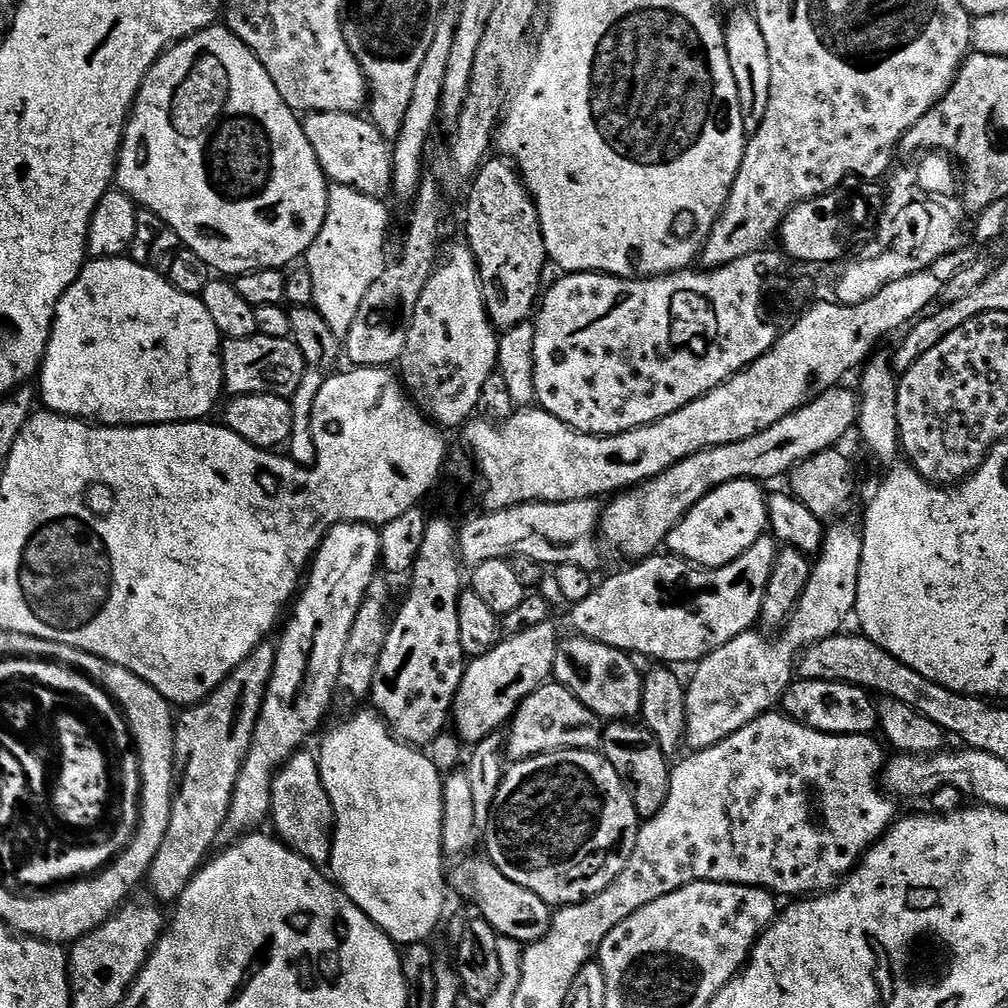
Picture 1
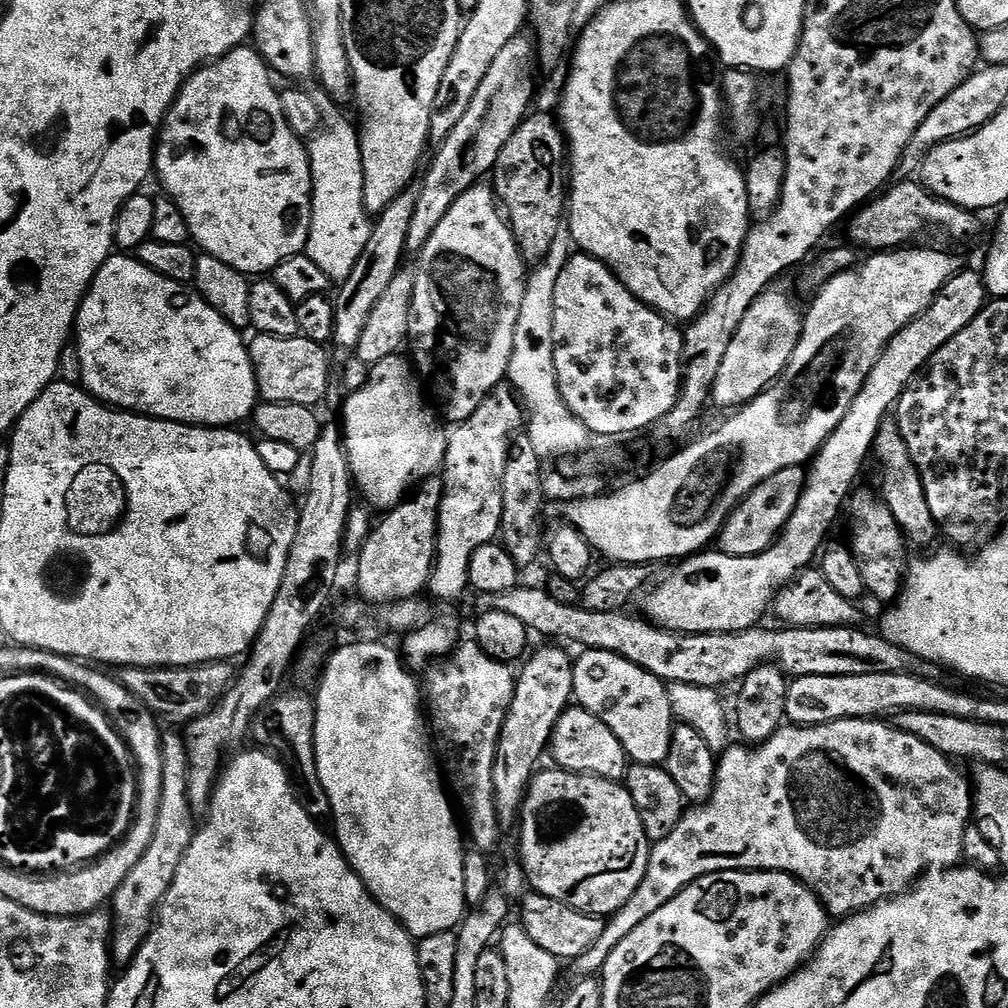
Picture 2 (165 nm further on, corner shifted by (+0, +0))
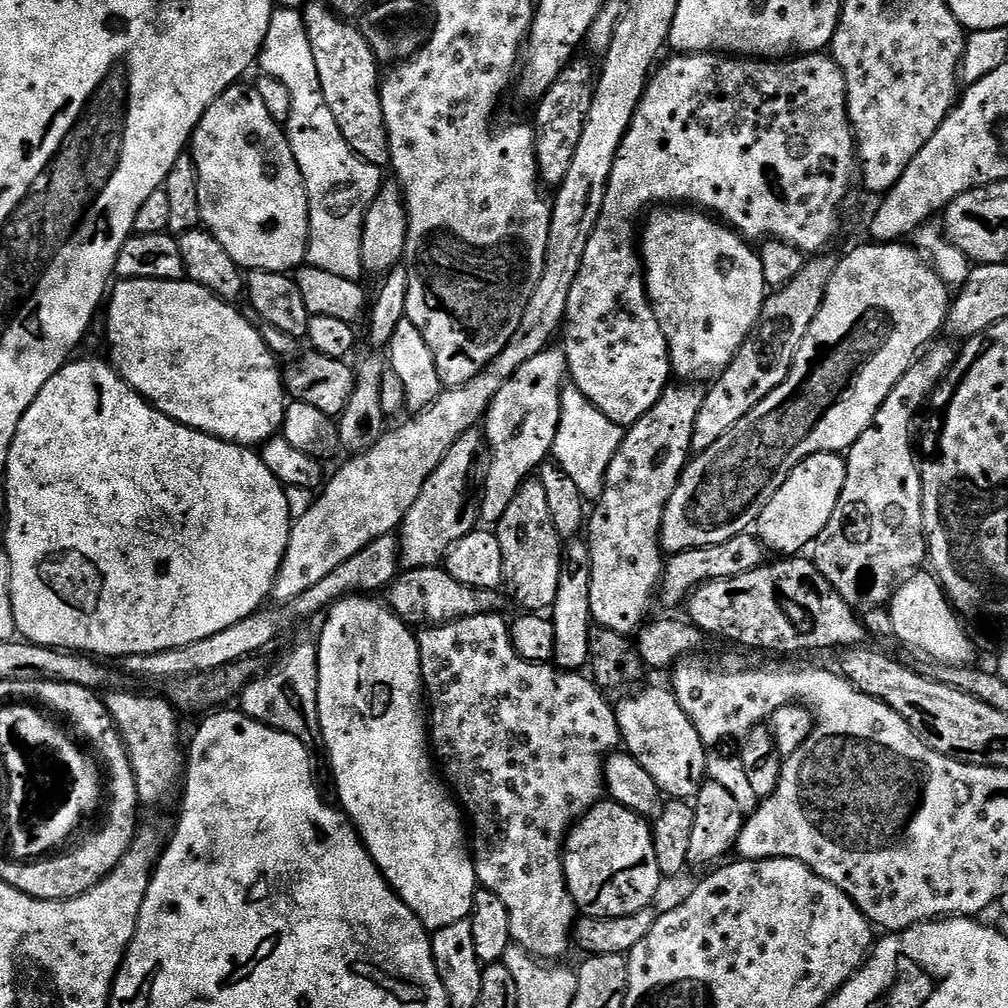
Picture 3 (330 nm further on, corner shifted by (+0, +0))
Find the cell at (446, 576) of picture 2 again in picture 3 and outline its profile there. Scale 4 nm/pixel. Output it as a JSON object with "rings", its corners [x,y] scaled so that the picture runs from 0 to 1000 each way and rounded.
{"rings":[[[545,343],[530,355],[518,359],[512,370],[490,391],[478,418],[478,433],[488,443],[484,452],[484,469],[480,472],[480,489],[474,492],[477,513],[491,517],[506,502],[516,481],[525,475],[548,452],[554,430],[556,391],[562,384],[563,360],[560,346]]]}

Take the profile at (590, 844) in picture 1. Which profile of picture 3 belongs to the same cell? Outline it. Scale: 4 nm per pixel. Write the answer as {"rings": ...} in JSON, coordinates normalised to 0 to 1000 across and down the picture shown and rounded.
{"rings":[[[606,792],[596,793],[567,818],[560,835],[558,854],[560,875],[571,897],[572,906],[579,911],[609,912],[628,908],[650,894],[651,884],[657,876],[644,814]]]}

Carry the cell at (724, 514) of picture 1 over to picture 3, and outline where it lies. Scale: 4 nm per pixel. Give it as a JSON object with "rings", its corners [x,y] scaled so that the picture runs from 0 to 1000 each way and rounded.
{"rings":[[[809,448],[804,450],[781,474],[775,478],[770,489],[765,492],[758,504],[751,511],[748,531],[763,549],[774,548],[775,553],[786,554],[803,543],[812,534],[812,530],[823,518],[823,510],[827,510],[827,502],[831,502],[831,494],[835,490],[835,482],[839,482],[839,456],[832,448]]]}

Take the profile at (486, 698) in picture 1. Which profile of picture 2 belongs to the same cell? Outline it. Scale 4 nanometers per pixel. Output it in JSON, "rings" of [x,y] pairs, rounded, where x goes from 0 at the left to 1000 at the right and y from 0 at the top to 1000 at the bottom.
{"rings":[[[956,268],[945,274],[931,291],[928,300],[914,313],[902,319],[881,340],[879,347],[875,347],[871,359],[867,359],[867,367],[863,367],[859,379],[855,379],[855,387],[851,387],[851,395],[847,395],[843,407],[839,407],[839,415],[831,419],[827,431],[819,435],[801,461],[798,488],[772,535],[751,552],[725,552],[713,546],[699,546],[674,557],[668,563],[671,564],[660,573],[659,580],[648,582],[638,592],[638,610],[646,618],[667,627],[738,627],[751,622],[757,616],[754,614],[758,606],[761,603],[763,606],[769,596],[771,587],[799,566],[805,561],[802,559],[806,555],[809,557],[818,543],[817,535],[825,519],[832,514],[836,504],[838,507],[850,483],[849,475],[861,451],[862,454],[866,451],[866,440],[873,423],[888,406],[901,380],[920,363],[932,345],[950,331],[950,327],[958,327],[958,323],[970,315],[981,298],[971,269]]]}

